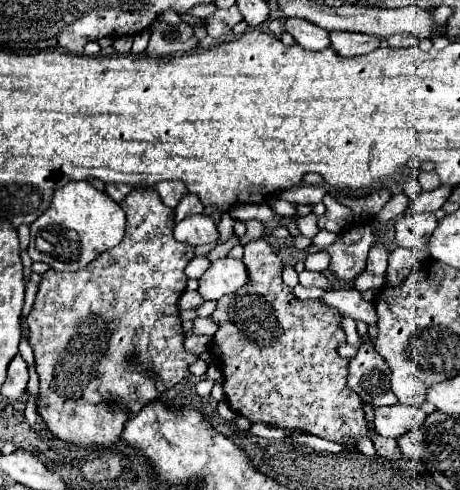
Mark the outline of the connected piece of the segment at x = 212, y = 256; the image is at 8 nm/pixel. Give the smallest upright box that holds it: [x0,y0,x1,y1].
[206,235,238,261]

